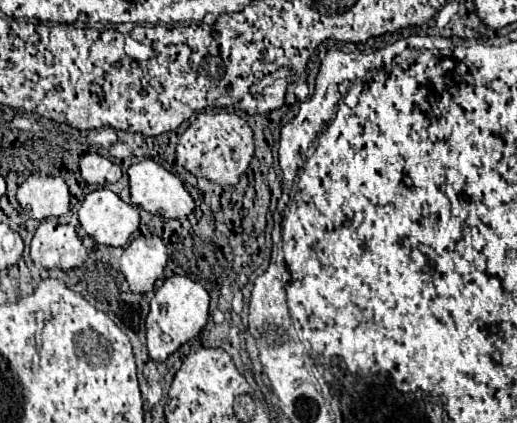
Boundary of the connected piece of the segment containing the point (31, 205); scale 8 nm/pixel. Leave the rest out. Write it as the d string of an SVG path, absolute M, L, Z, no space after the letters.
M30 175L18 187L16 199L30 219L62 217L70 209L70 191L62 177Z

